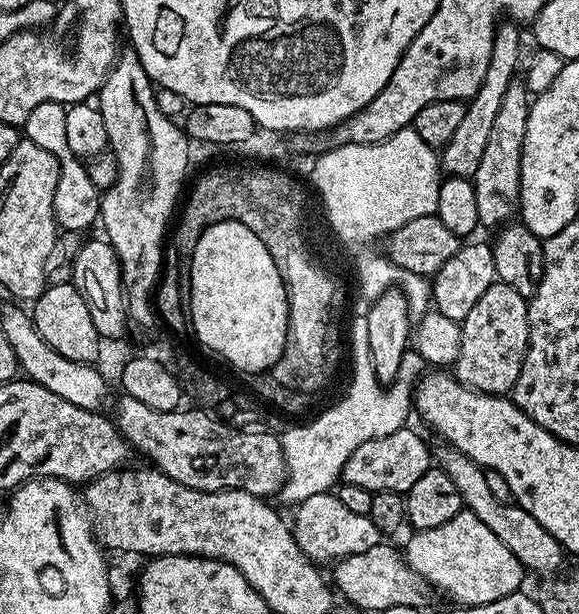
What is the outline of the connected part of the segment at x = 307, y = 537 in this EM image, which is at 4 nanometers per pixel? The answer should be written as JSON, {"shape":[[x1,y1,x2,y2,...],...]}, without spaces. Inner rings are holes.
{"shape":[[326,493,307,497,307,501,296,504,297,516,291,519,291,530,299,549,308,559,318,565,332,564,338,559,346,559,355,553,363,553,377,543,382,542,383,536,379,529,372,524,368,515,351,513,336,494]]}

